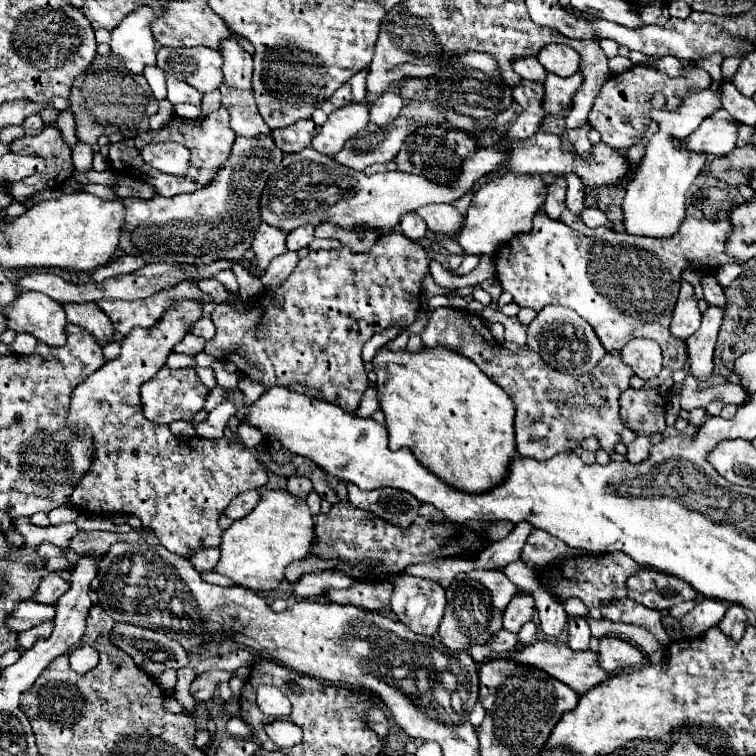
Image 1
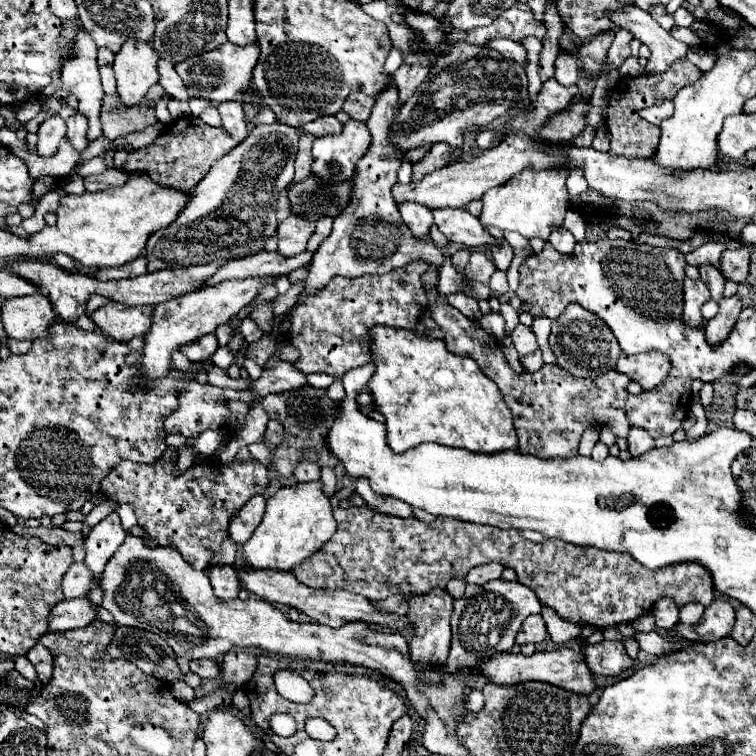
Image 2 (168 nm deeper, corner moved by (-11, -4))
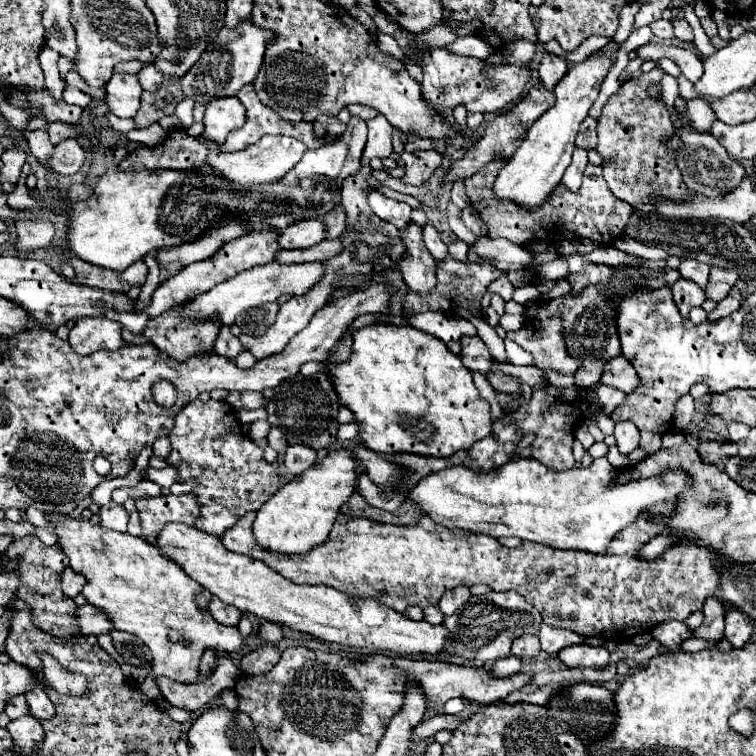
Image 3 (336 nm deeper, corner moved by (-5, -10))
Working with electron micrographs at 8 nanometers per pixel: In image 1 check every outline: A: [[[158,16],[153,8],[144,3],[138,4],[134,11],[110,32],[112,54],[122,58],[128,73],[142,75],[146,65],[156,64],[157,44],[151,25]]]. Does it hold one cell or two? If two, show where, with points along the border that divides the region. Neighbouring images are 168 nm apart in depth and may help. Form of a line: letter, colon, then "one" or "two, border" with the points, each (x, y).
A: one

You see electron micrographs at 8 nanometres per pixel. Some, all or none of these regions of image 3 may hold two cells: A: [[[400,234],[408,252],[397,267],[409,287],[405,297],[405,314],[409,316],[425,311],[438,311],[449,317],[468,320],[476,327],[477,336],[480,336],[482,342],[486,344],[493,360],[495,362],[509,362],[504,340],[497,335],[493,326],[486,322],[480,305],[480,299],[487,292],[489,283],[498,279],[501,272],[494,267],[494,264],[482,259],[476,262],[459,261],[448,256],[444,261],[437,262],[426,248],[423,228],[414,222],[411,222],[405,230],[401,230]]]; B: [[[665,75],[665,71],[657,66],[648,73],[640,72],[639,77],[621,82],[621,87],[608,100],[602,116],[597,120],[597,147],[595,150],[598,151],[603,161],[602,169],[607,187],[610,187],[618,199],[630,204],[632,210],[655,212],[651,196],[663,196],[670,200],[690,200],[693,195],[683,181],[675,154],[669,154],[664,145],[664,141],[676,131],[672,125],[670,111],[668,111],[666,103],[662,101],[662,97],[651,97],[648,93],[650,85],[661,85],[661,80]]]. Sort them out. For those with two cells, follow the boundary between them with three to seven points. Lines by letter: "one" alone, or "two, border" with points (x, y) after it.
A: two, border (437, 262), (435, 264), (437, 281), (432, 290), (425, 297), (421, 297), (409, 290)
B: one

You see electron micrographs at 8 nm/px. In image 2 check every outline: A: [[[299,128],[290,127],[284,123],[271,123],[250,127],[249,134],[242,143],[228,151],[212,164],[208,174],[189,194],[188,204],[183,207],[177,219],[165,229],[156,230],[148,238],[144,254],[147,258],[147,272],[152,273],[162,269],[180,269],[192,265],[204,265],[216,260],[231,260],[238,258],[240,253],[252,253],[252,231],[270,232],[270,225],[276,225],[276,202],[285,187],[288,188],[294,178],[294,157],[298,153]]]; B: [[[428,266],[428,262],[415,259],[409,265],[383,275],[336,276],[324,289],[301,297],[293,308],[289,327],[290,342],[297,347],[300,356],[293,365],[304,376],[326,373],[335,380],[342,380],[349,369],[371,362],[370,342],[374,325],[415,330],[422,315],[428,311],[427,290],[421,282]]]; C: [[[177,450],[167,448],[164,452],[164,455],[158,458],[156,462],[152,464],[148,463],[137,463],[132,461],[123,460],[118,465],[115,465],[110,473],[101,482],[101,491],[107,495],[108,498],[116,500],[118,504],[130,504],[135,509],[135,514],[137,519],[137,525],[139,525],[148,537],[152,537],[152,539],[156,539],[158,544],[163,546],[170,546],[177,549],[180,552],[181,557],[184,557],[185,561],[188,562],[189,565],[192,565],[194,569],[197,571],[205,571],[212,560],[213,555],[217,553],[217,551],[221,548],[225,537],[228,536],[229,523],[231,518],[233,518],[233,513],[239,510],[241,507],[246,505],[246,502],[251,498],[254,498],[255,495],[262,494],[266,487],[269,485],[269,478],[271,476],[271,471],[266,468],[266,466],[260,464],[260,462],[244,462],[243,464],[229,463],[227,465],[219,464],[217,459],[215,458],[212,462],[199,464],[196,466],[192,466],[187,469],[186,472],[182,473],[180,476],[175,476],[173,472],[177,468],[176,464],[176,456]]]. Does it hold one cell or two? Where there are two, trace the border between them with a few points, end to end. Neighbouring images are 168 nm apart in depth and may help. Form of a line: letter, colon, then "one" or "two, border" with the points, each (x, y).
A: one
B: one
C: one

